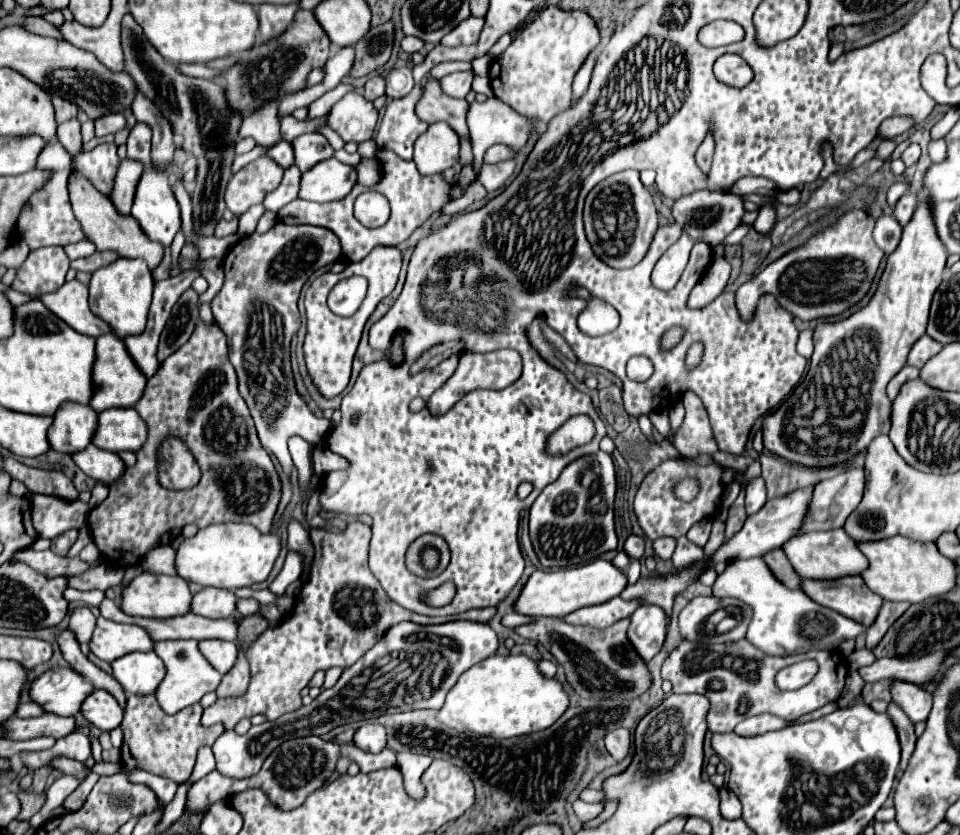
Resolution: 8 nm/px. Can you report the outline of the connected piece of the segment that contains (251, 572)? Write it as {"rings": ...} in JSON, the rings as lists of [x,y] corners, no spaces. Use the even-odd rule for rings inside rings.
{"rings":[[[236,522],[212,524],[208,528],[198,530],[194,538],[180,542],[176,550],[176,570],[184,580],[196,582],[200,586],[236,590],[240,586],[252,586],[264,582],[276,558],[280,556],[280,550],[282,550],[282,540],[274,532],[260,534],[256,528]]]}

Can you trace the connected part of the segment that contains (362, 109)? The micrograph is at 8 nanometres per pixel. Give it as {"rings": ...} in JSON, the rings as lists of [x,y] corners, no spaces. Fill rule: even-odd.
{"rings":[[[350,92],[332,106],[328,124],[344,142],[364,142],[374,138],[378,110],[370,100],[364,100],[362,94]]]}

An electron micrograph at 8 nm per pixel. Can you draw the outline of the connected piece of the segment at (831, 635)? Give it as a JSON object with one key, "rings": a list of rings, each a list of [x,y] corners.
{"rings":[[[762,558],[734,560],[726,570],[718,576],[712,586],[712,594],[716,598],[736,598],[746,602],[752,608],[752,622],[746,632],[750,644],[760,648],[768,656],[784,656],[786,652],[806,652],[810,648],[818,650],[834,650],[842,640],[856,638],[864,632],[864,628],[852,620],[846,620],[838,612],[832,612],[824,606],[818,606],[814,600],[804,596],[802,590],[790,590],[768,572],[768,566]]]}

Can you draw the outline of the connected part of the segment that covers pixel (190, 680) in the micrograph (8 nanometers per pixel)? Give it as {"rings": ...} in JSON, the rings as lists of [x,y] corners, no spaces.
{"rings":[[[164,640],[154,646],[154,652],[162,658],[162,662],[166,666],[166,678],[156,690],[156,700],[164,712],[176,714],[176,712],[200,702],[200,698],[204,694],[216,692],[216,688],[220,686],[222,674],[216,672],[216,668],[212,668],[208,664],[208,660],[198,650],[196,640]]]}

